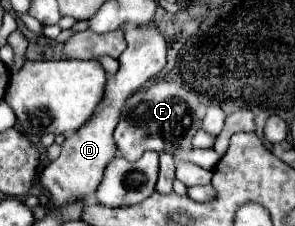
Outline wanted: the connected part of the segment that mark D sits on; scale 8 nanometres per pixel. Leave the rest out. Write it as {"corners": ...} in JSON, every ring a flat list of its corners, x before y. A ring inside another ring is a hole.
{"corners":[[138,26,138,28,128,28,126,30,126,50,120,56,120,70,108,80,106,84,106,94,104,100,100,102,98,110,94,116,74,134,70,134,64,144,62,144,62,154,50,162,42,174,40,174,40,184,50,192,54,208,60,208,66,202,72,200,90,200,96,194,96,188,102,180,106,164,116,156,116,146,112,132,120,120,120,110,124,108,124,102,128,100,130,94,140,90,150,78,158,76,160,70,166,64,166,50,168,44,164,36,160,34,158,28,154,26]]}

